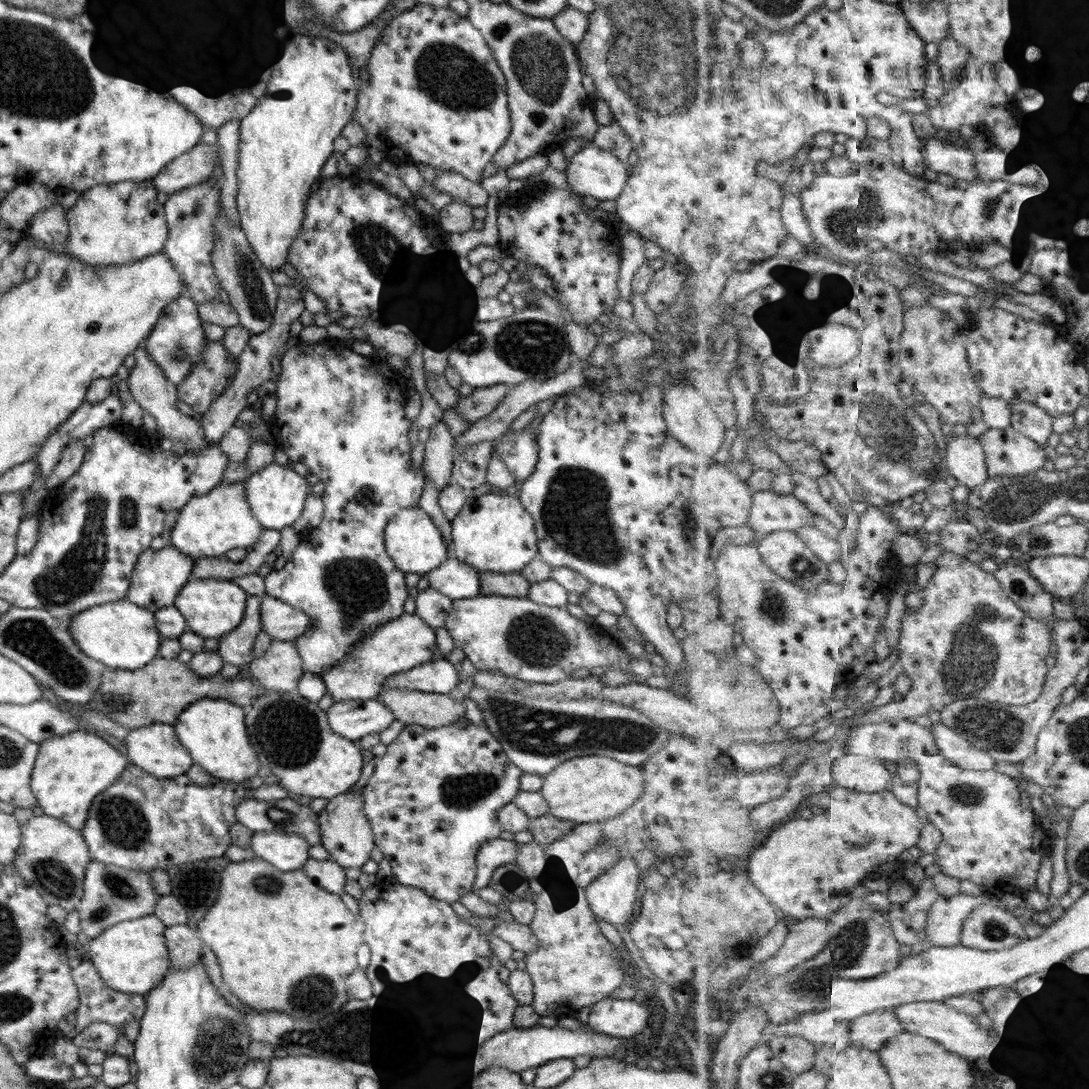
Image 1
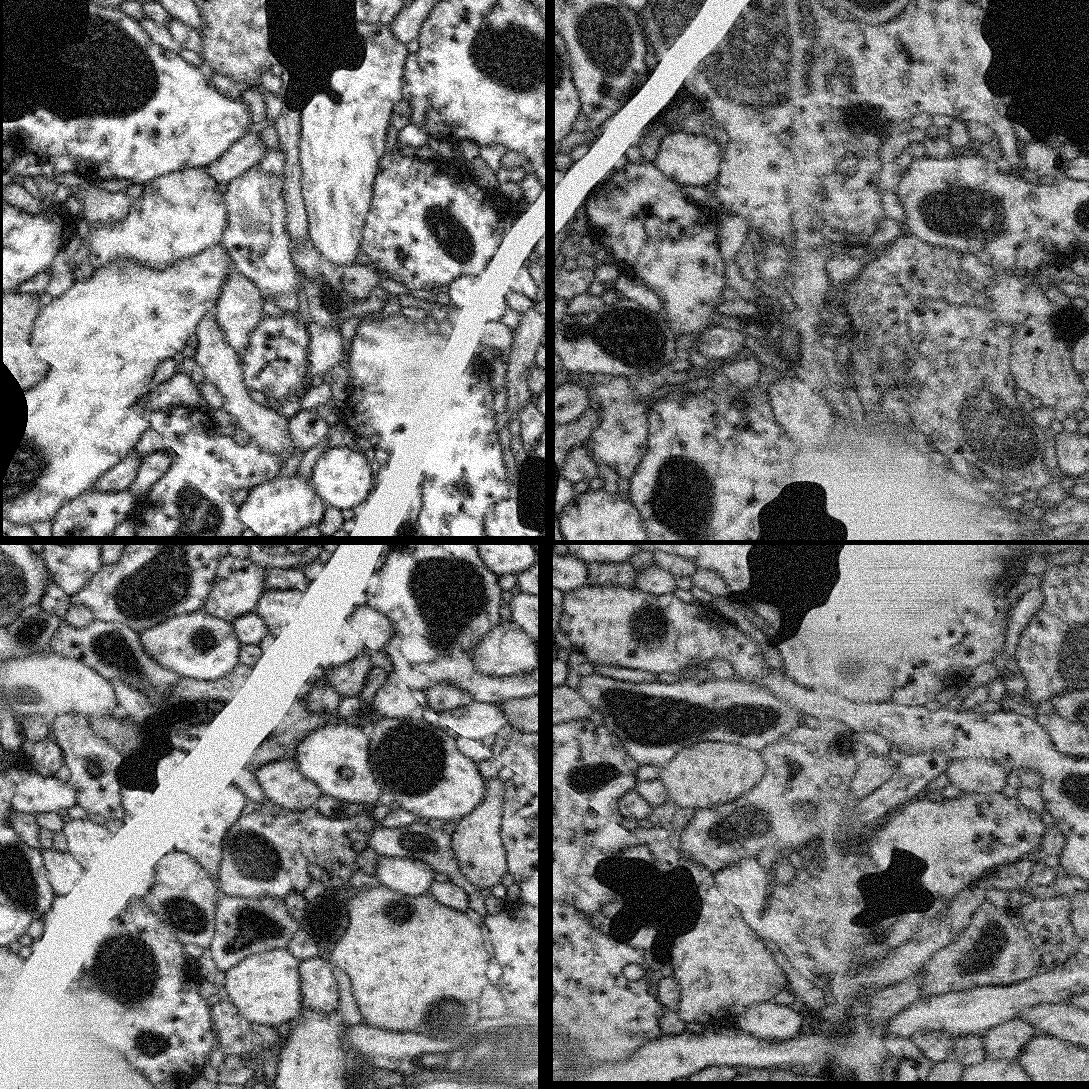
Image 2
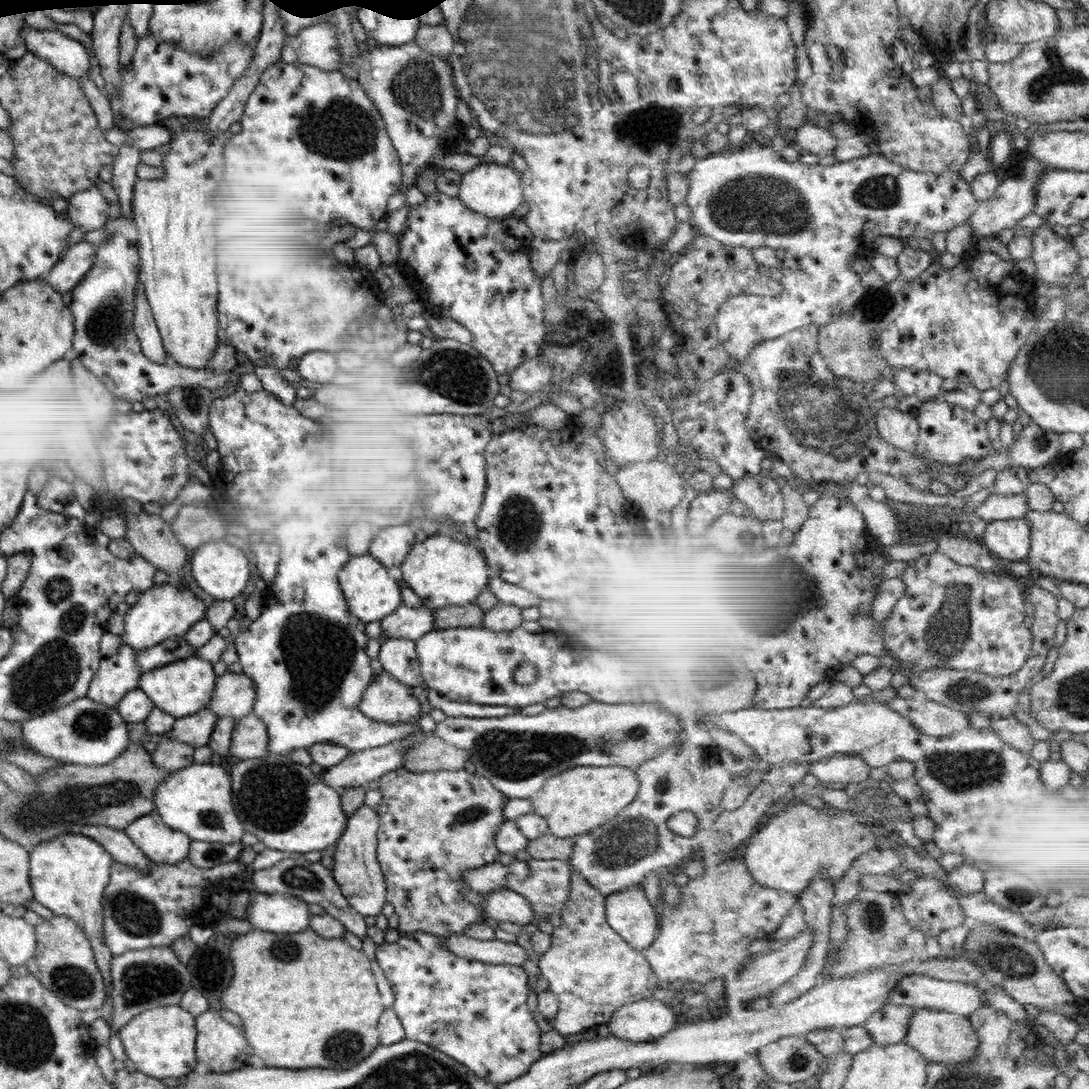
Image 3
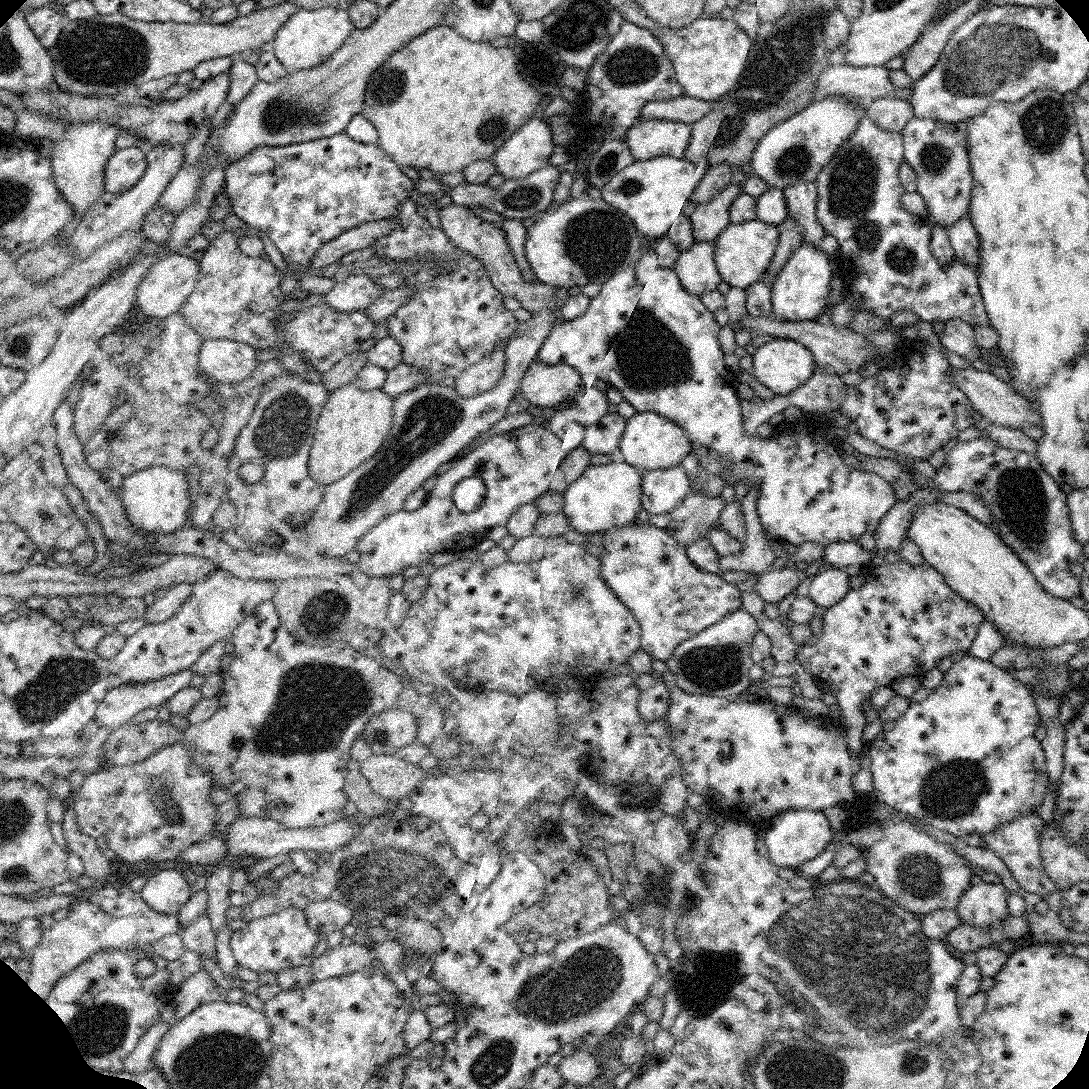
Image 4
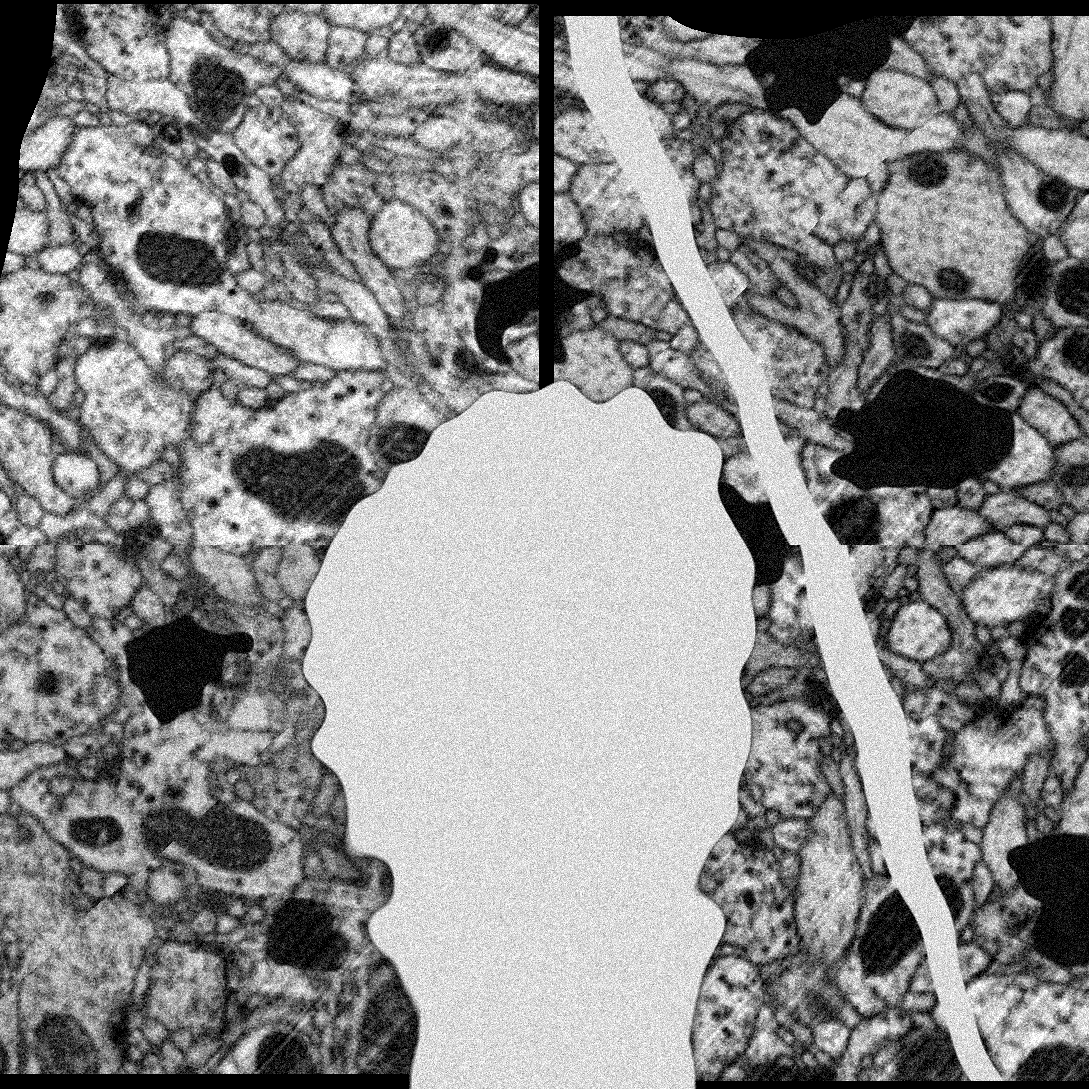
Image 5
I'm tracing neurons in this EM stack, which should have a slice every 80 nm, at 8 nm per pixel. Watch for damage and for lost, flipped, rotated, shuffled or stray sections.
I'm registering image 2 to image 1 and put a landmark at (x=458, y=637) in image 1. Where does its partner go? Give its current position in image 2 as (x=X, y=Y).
(x=573, y=629)

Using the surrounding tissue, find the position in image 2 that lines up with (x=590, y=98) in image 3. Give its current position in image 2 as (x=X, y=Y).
(x=803, y=81)

